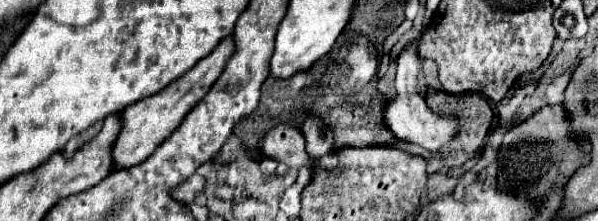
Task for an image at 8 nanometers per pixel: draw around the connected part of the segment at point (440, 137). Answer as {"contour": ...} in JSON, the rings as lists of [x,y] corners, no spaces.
{"contour":[[[409,47],[401,51],[397,59],[397,77],[395,77],[395,97],[387,101],[387,107],[383,109],[383,121],[387,129],[395,135],[395,139],[405,141],[405,143],[415,143],[423,149],[437,151],[443,145],[449,145],[455,137],[455,119],[445,117],[445,115],[435,115],[425,101],[425,93],[421,91],[419,85],[419,75],[421,75],[421,63],[417,53]]]}

